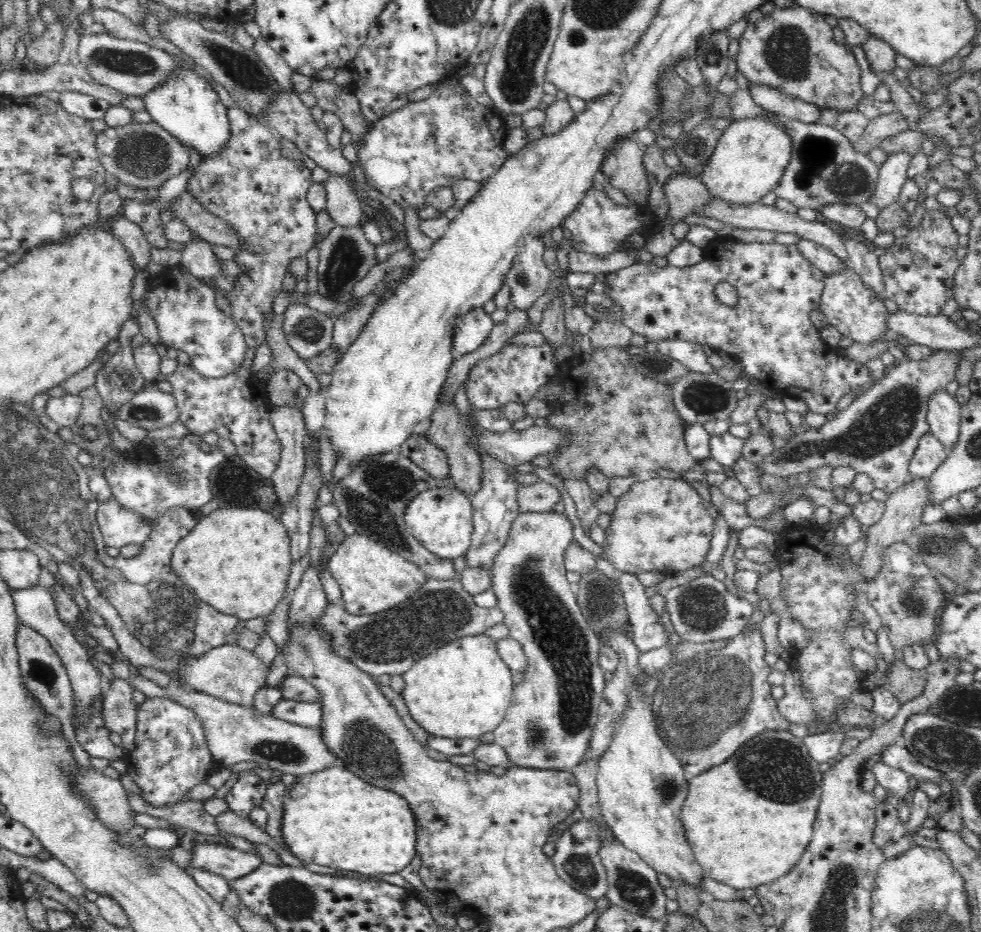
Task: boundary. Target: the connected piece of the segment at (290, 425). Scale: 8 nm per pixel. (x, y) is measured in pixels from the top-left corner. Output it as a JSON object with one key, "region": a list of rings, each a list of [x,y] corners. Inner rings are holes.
{"region":[[[290,406],[273,407],[269,417],[281,442],[281,459],[278,468],[276,468],[276,471],[272,474],[271,482],[272,485],[274,485],[276,495],[278,495],[278,501],[280,501],[284,510],[287,509],[287,504],[292,499],[295,499],[295,494],[298,492],[302,478],[304,478],[304,472],[306,472],[306,421],[304,420],[304,414],[301,410],[291,408]]]}

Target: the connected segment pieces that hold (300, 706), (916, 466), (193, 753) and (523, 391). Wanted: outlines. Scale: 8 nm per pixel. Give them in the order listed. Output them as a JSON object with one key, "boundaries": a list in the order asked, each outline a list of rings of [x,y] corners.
{"boundaries":[[[[282,698],[274,708],[272,716],[304,726],[319,727],[322,724],[322,703],[304,702]]],[[[926,433],[919,440],[912,456],[909,472],[914,477],[930,479],[947,457],[946,447],[932,433]]],[[[146,696],[137,711],[135,749],[123,755],[127,773],[152,807],[190,801],[190,790],[200,782],[208,782],[208,777],[222,767],[208,749],[208,739],[200,719],[191,708],[168,698]]],[[[506,344],[500,352],[478,362],[465,382],[466,397],[476,411],[504,408],[510,402],[526,405],[534,399],[540,386],[548,384],[558,374],[559,364],[554,362],[554,351],[550,345],[518,347]]]]}

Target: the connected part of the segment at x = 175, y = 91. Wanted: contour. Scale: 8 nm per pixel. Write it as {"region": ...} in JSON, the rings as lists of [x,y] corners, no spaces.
{"region":[[[178,66],[174,74],[148,94],[142,96],[154,123],[168,131],[186,147],[191,146],[201,158],[214,158],[229,143],[231,134],[228,107],[221,101],[212,82],[189,69]]]}

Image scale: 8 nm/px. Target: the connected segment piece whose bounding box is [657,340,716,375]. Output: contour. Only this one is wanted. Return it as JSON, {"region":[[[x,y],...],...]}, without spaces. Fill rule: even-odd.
{"region":[[[664,340],[658,343],[658,352],[680,362],[690,373],[715,374],[716,371],[703,352],[702,346],[694,342]]]}

